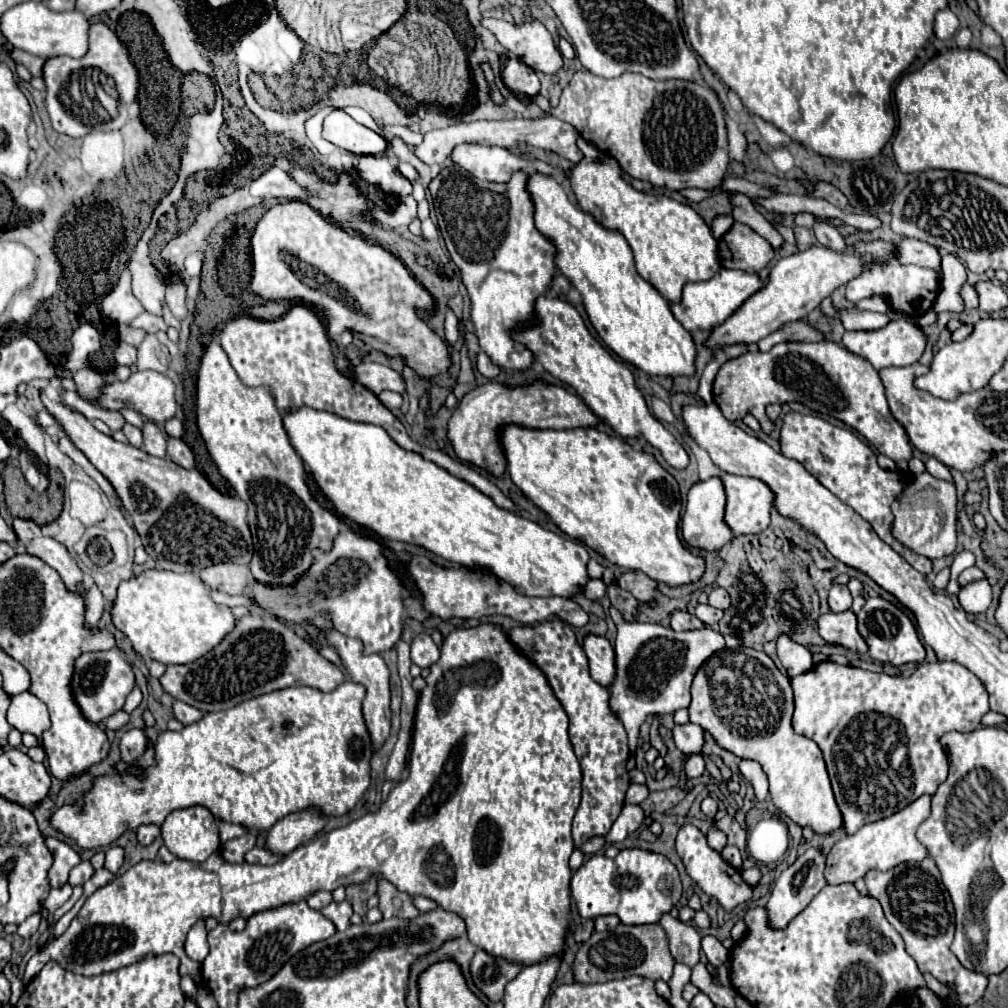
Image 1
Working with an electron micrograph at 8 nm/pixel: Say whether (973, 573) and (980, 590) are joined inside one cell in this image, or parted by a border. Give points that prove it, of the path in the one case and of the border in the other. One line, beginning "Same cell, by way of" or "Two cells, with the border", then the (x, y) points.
Two cells, with the border (959, 587), (966, 586), (966, 584), (970, 584), (970, 582), (976, 582), (976, 580), (981, 580), (982, 578), (985, 578)

